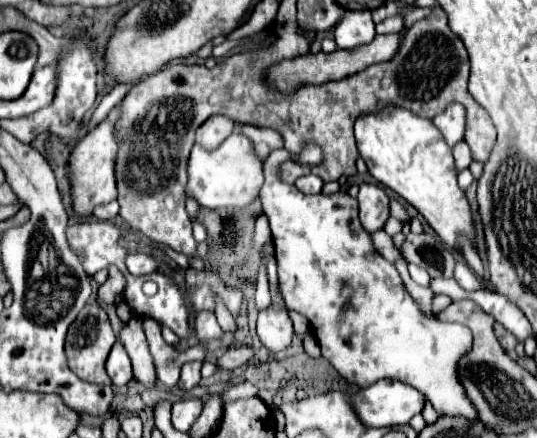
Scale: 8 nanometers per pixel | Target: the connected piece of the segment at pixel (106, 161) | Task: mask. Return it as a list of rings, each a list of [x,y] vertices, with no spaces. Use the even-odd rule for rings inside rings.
[[[114,107],[106,119],[92,129],[72,151],[68,157],[70,167],[70,181],[72,181],[72,197],[74,197],[74,211],[78,215],[90,215],[96,205],[108,203],[116,199],[116,121],[120,119],[120,107]]]

